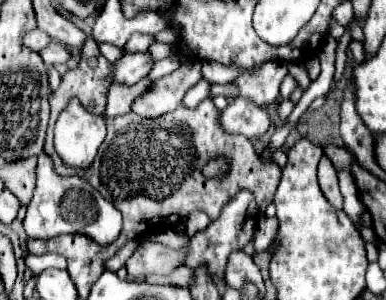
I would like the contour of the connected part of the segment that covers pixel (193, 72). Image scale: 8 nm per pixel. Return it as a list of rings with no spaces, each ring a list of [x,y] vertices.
[[[201,60],[183,62],[171,76],[155,80],[155,84],[133,102],[133,112],[143,118],[159,118],[175,110],[185,92],[201,80]]]

